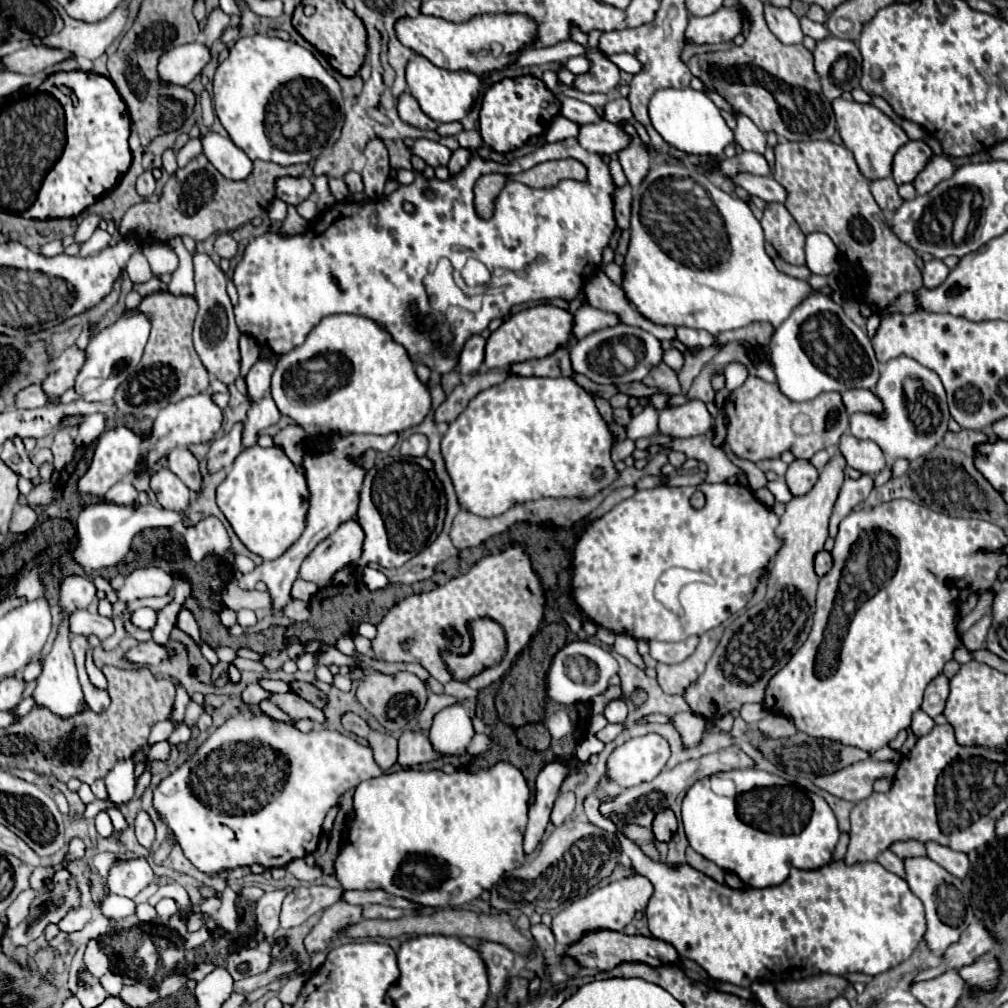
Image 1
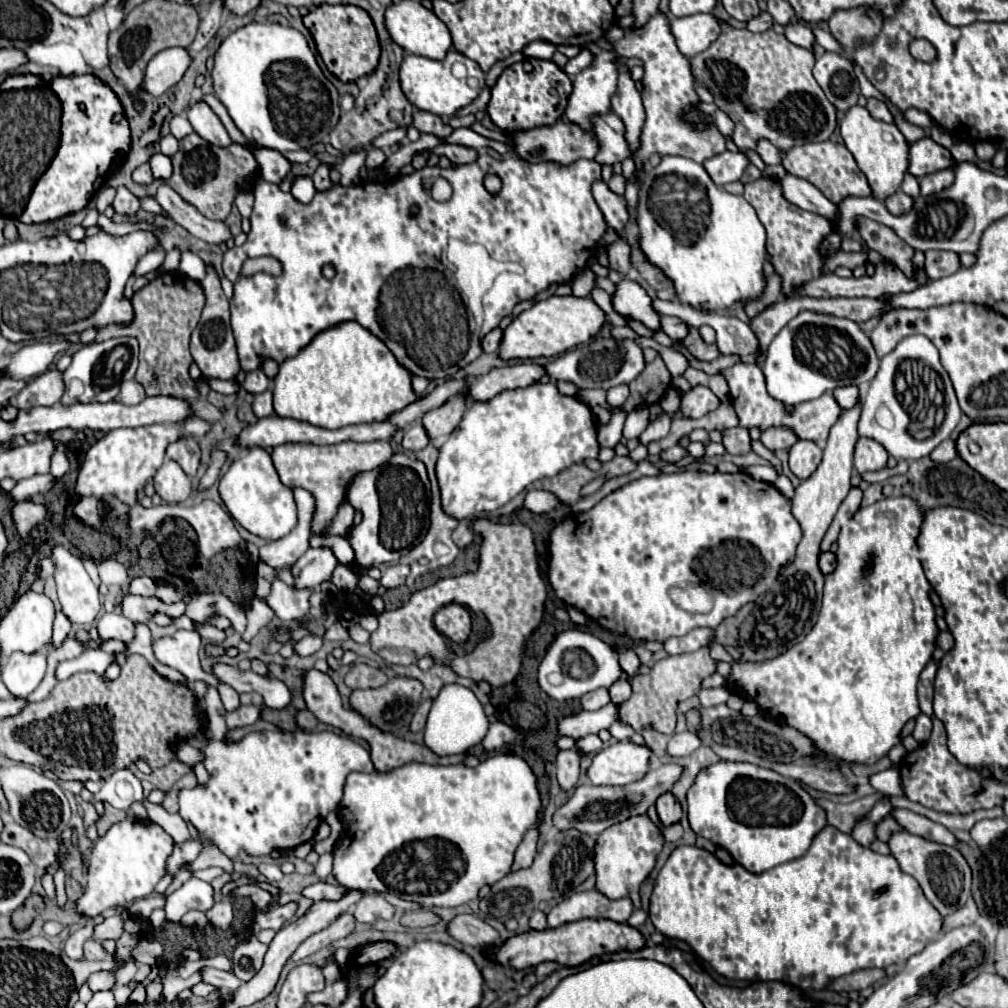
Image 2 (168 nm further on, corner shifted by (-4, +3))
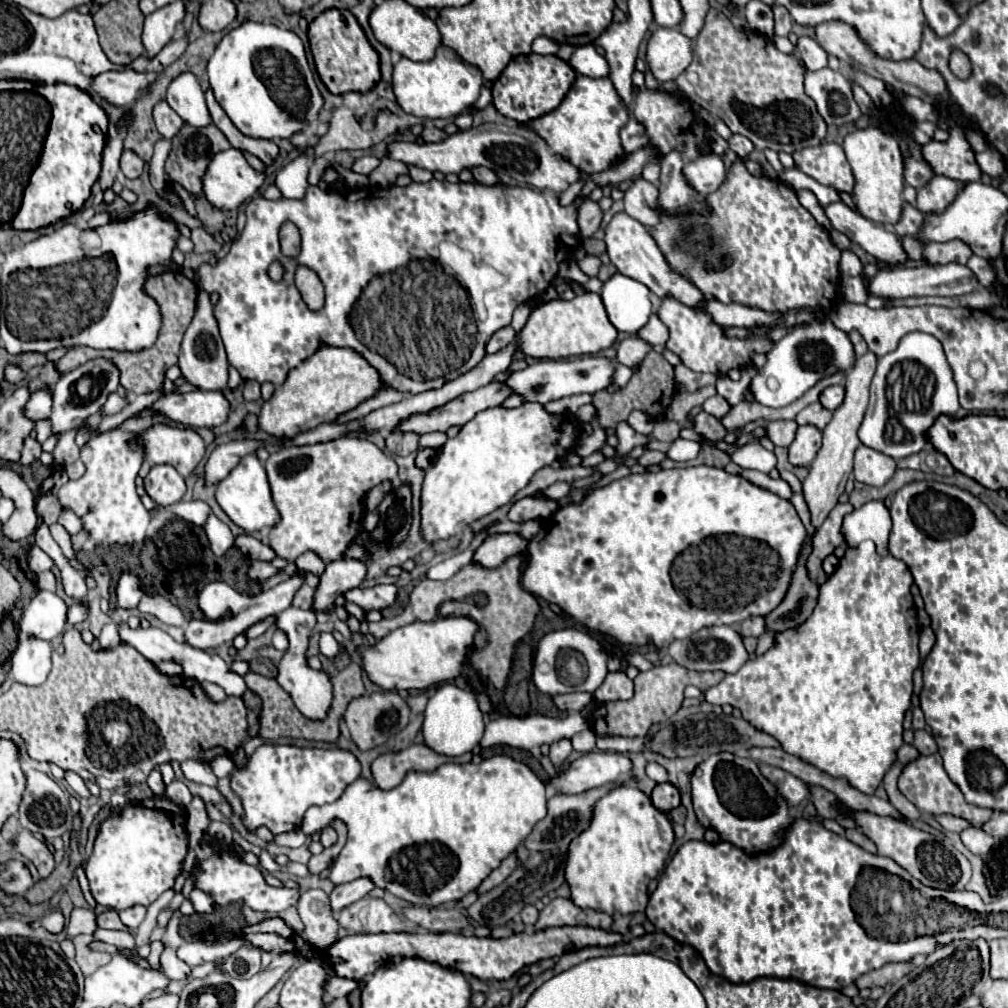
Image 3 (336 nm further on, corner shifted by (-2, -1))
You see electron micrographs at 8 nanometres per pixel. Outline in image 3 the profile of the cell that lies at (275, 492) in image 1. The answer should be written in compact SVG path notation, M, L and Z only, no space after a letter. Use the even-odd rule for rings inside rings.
M256 455L242 457L240 463L230 471L230 475L218 483L216 501L224 509L224 513L248 533L260 531L262 527L270 527L278 523L278 511L274 509L274 503L272 503L266 471Z

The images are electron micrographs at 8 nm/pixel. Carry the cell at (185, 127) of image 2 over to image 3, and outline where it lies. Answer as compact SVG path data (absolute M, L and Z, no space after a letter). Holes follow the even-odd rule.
M158 101L154 105L154 123L156 123L156 129L166 137L174 137L178 133L178 129L184 125L184 121L178 117L178 113L174 113L174 109L166 103L166 101Z

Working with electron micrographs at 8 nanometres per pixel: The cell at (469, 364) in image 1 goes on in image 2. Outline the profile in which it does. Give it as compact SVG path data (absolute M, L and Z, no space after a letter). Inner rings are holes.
M492 329L488 335L484 335L484 339L482 339L482 349L484 349L484 353L494 353L494 351L498 351L500 337L502 337L502 331L500 331L500 329Z

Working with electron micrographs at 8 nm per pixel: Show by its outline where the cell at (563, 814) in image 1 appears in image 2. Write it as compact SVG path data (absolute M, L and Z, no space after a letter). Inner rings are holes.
M576 749L570 751L560 751L556 757L556 767L558 767L558 783L562 791L572 791L578 785L580 777L580 757Z

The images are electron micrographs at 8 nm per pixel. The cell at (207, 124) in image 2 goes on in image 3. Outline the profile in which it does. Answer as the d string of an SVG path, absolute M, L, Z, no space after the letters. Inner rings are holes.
M190 71L180 73L168 85L166 101L186 123L190 123L194 127L212 123L210 113L206 109L206 101L204 101L204 91L200 89L198 77Z

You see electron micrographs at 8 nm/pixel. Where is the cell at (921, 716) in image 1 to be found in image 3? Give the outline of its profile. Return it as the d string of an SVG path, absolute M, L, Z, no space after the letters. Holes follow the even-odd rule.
M914 731L914 743L912 745L920 751L920 755L934 755L938 751L934 737L926 731Z

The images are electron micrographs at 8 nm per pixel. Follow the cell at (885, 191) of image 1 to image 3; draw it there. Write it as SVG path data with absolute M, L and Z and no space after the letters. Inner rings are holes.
M906 205L902 211L902 217L900 217L898 225L894 225L894 229L900 237L914 237L920 233L922 225L924 225L924 215L916 207Z

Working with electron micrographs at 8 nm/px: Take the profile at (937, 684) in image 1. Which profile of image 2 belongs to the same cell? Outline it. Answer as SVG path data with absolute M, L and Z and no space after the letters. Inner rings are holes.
M930 661L926 665L926 669L920 675L920 683L918 683L918 701L920 701L920 709L922 713L932 717L932 701L934 701L934 679L938 673L938 661Z

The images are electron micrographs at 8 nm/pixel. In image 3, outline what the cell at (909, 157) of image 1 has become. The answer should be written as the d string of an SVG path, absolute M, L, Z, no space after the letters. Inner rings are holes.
M952 129L948 141L930 141L922 147L922 153L936 175L956 181L980 181L982 171L964 131L960 129Z

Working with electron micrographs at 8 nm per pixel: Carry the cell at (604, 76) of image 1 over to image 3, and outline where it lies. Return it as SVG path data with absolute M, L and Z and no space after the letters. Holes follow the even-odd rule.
M578 75L578 81L572 83L562 103L554 111L532 119L530 123L526 123L526 127L542 137L552 153L560 155L564 161L576 165L584 173L596 173L608 169L610 165L616 165L624 155L620 129L628 123L628 115L628 105L622 101L622 97L618 97L618 91L608 79L590 79Z

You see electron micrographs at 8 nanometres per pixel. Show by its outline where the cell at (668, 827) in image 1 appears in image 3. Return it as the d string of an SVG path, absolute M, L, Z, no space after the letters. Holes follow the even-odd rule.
M658 783L654 787L650 799L652 799L656 809L662 809L668 813L680 805L680 791L672 783Z

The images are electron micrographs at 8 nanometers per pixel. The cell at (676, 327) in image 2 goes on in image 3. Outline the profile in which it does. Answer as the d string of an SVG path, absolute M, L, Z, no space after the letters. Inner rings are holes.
M652 313L650 315L650 319L648 319L648 323L636 333L642 341L646 341L648 345L664 345L666 343L666 337L668 337L668 333L666 333L666 327L662 325L662 321L658 319L658 315L656 313Z

